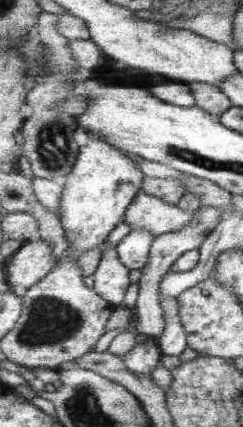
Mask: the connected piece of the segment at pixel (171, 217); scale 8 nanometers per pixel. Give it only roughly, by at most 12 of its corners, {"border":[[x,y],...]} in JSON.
{"border":[[142,190],[125,220],[160,236],[184,229],[195,210],[180,209]]}

